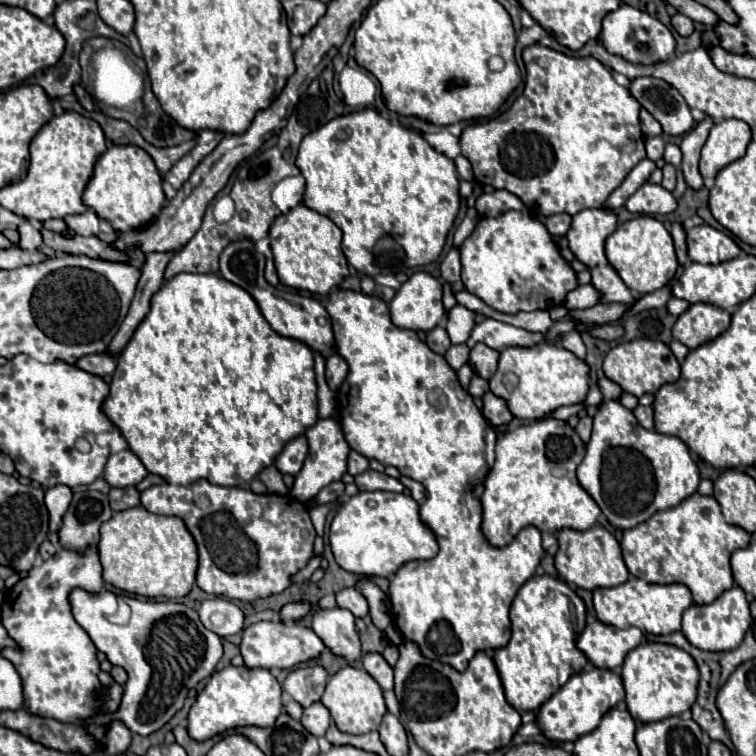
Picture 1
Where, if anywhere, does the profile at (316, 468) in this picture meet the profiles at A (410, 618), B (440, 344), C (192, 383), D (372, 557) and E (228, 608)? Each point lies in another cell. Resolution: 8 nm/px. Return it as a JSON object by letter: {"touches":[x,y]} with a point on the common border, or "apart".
{"A":{"touches":[344,433]},"B":"apart","C":{"touches":[310,425]},"D":"apart","E":"apart"}

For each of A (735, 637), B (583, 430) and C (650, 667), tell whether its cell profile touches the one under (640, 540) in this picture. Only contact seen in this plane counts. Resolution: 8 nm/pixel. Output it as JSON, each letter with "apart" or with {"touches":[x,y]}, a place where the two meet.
{"A":{"touches":[716,598]},"B":"apart","C":"apart"}

